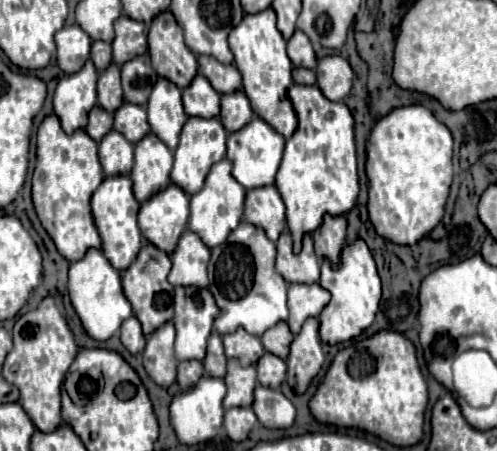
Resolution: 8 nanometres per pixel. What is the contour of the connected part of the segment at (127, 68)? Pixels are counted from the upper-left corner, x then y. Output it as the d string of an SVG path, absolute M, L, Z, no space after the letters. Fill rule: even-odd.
M148 55L134 57L132 61L126 61L122 65L122 87L124 87L124 99L130 103L144 105L150 97L150 91L156 83L158 75L150 65Z

